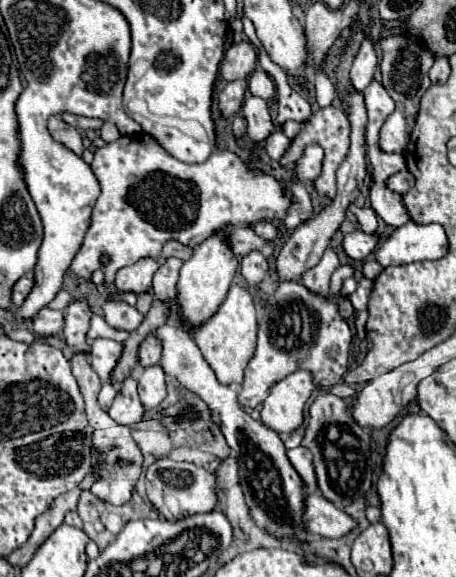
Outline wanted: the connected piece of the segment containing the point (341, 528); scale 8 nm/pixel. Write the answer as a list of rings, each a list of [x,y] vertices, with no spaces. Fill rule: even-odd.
[[[309,494],[307,528],[311,530],[311,534],[319,534],[323,538],[343,538],[353,528],[357,528],[357,520],[345,510],[337,508],[333,502],[327,502],[323,496]]]

